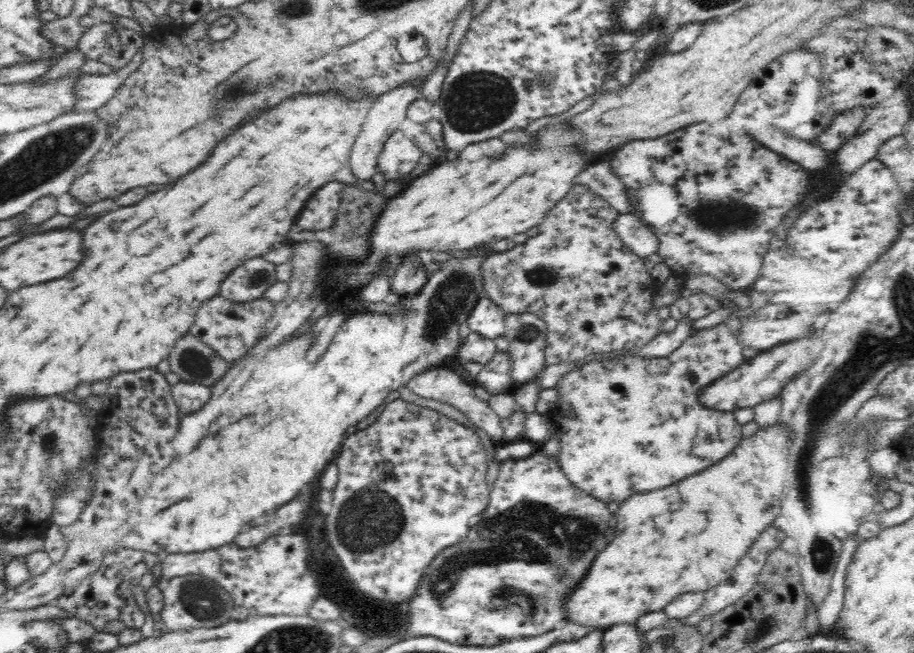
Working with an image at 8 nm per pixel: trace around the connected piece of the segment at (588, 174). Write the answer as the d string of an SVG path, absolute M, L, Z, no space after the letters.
M601 158L592 162L575 180L580 187L590 190L610 203L618 212L632 213L633 203L629 201L629 193L625 184L615 174L610 158Z

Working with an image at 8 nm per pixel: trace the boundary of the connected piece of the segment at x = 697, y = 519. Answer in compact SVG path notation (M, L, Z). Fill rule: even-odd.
M783 422L756 426L756 430L744 435L728 456L702 472L680 480L670 488L634 494L630 500L622 502L618 508L616 538L598 554L598 560L594 560L584 582L570 594L570 600L566 602L568 620L582 626L594 626L596 630L608 629L620 622L635 625L638 616L662 610L684 592L704 595L708 589L728 580L760 534L774 526L778 518L784 519L780 500L784 497L784 482L787 482L782 476L788 466L790 445L791 430Z

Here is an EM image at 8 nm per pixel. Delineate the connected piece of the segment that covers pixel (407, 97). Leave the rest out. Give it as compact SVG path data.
M408 80L404 84L393 89L392 99L378 99L373 101L369 110L369 119L366 126L359 132L358 138L352 147L348 164L348 175L352 187L372 188L379 186L379 175L377 170L378 157L383 149L383 144L389 136L400 126L405 125L405 115L403 109L407 108L411 102L421 98L424 80Z

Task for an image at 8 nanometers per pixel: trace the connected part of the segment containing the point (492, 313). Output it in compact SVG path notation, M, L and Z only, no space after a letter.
M487 296L482 297L474 305L474 310L471 310L466 327L470 332L498 341L506 334L506 315L495 302Z

